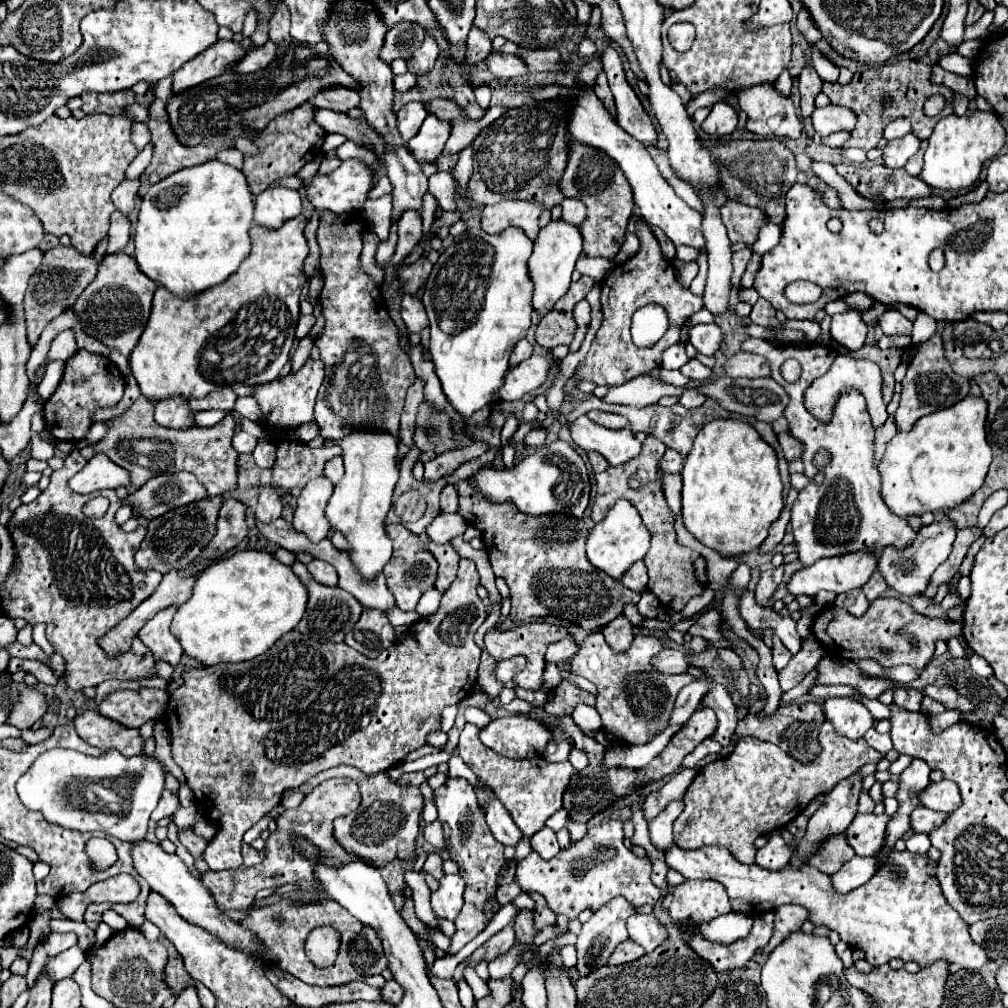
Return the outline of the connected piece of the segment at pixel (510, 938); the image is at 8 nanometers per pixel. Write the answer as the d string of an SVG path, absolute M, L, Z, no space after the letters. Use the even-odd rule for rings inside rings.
M512 923L508 927L504 927L502 931L498 931L496 935L492 935L482 947L478 947L466 961L462 961L456 971L454 971L454 983L460 983L464 981L464 969L466 967L476 967L480 961L492 961L496 959L498 955L506 953L510 947L514 945L514 929L512 929Z

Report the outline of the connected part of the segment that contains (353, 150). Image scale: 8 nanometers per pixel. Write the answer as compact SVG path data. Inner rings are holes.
M346 141L344 145L338 147L338 157L340 157L340 159L346 159L346 157L360 157L360 159L364 159L368 165L374 165L374 159L376 159L376 155L374 155L372 151L362 149L362 147L358 147L356 143L352 143L352 141Z

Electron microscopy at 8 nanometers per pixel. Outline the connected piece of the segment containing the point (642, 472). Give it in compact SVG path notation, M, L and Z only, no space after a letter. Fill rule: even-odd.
M648 435L638 459L634 459L622 467L608 467L606 471L598 473L596 475L598 495L596 495L596 503L592 507L592 519L594 519L594 523L602 521L618 499L628 499L638 509L646 529L652 535L650 551L644 557L644 563L648 567L648 577L650 577L648 589L660 599L660 603L664 607L680 611L682 605L686 605L686 601L690 597L700 595L706 589L708 579L706 579L706 559L700 553L692 551L690 547L680 545L676 539L674 515L666 505L664 487L662 487L660 459L664 457L666 449L668 447L662 441Z

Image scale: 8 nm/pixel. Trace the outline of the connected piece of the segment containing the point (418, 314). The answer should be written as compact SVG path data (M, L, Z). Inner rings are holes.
M404 293L402 297L402 319L410 333L420 333L428 325L428 317L422 301L410 293Z

